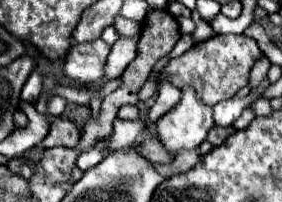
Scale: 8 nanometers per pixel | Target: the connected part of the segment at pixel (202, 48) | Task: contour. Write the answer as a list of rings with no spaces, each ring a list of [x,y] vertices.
[[[214,35],[202,43],[194,43],[192,49],[188,49],[180,57],[170,59],[162,67],[162,71],[158,73],[156,81],[148,79],[144,83],[138,97],[140,97],[140,101],[148,101],[158,91],[160,81],[166,79],[178,89],[190,85],[202,97],[202,101],[206,101],[206,105],[216,105],[222,99],[234,97],[238,89],[248,85],[248,73],[260,57],[262,57],[262,51],[252,37],[246,37],[246,35]]]

